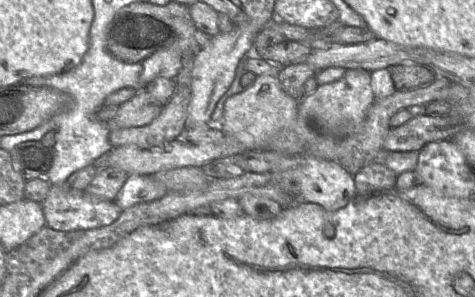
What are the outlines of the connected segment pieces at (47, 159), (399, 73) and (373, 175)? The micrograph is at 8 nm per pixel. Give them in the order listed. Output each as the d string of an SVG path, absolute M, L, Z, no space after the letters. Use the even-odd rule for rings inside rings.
M25 141L9 151L13 168L26 181L45 178L53 162L53 149L40 141Z
M398 63L388 67L388 70L398 91L425 86L438 78L434 71L419 63Z
M373 162L353 175L357 195L395 188L397 176L381 162Z

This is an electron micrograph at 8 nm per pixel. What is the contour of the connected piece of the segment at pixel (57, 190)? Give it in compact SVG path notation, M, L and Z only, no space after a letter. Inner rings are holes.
M51 185L45 199L41 202L46 225L58 231L74 231L99 228L113 223L122 209L114 200L100 199L89 195L84 190L63 185Z

